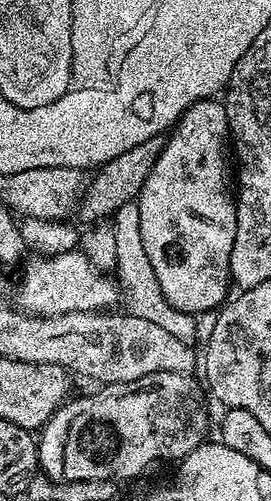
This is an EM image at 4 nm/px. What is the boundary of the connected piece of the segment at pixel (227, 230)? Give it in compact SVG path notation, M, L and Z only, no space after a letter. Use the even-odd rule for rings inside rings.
M213 98L197 100L173 125L136 199L143 247L159 280L162 296L176 311L190 314L212 313L220 309L226 303L231 289L229 263L231 246L235 246L237 205L235 188L231 183L231 160L225 157L225 148L227 152L231 144L229 123L224 103L217 101L216 104L215 101Z

